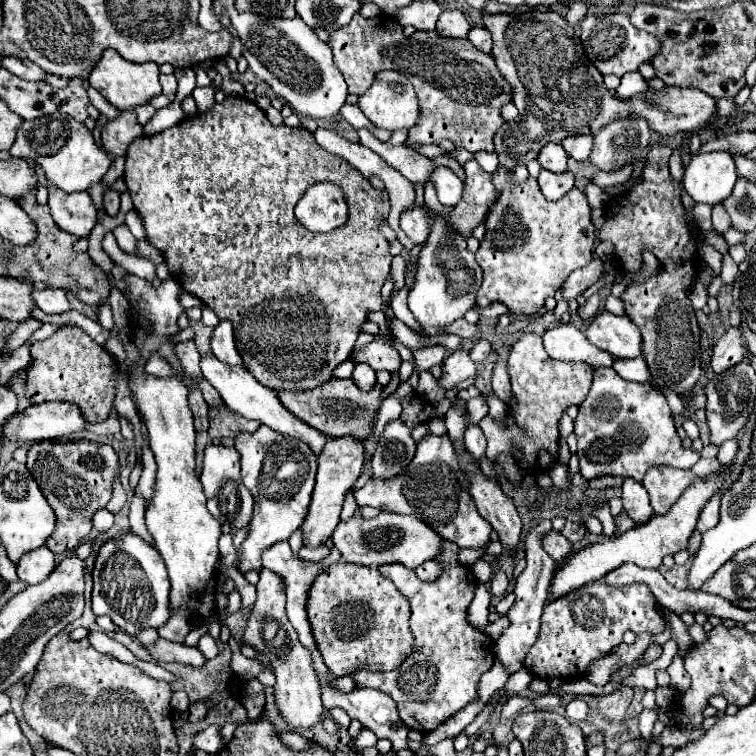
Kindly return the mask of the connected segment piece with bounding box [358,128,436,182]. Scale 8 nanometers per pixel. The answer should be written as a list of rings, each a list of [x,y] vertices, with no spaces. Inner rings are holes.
[[[366,128],[358,130],[358,136],[360,136],[360,144],[374,150],[388,166],[396,168],[410,182],[426,182],[432,176],[432,172],[436,170],[436,164],[432,158],[412,150],[406,144],[402,144],[398,148],[388,148],[386,142],[380,142],[378,138],[374,138]]]

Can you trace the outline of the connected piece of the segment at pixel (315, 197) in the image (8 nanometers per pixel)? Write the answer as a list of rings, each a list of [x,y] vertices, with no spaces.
[[[332,182],[312,184],[294,210],[298,222],[312,232],[330,232],[348,220],[344,192]]]

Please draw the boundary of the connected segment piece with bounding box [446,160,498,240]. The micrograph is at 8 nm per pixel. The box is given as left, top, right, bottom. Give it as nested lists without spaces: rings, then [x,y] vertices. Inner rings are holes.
[[[474,160],[464,164],[466,186],[460,204],[448,214],[448,224],[462,238],[470,238],[472,230],[486,220],[490,206],[498,200],[498,190],[492,182],[492,176],[484,172]]]

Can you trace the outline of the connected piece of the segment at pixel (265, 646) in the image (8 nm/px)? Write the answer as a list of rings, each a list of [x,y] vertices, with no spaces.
[[[260,570],[260,580],[256,584],[256,602],[250,610],[248,626],[244,630],[244,644],[258,652],[264,652],[272,662],[276,672],[276,684],[274,684],[276,706],[282,718],[294,728],[308,728],[320,722],[324,706],[320,700],[320,686],[316,684],[316,672],[312,672],[312,660],[308,656],[308,650],[304,650],[298,644],[296,630],[288,622],[284,606],[286,606],[286,594],[282,578],[270,570]]]

